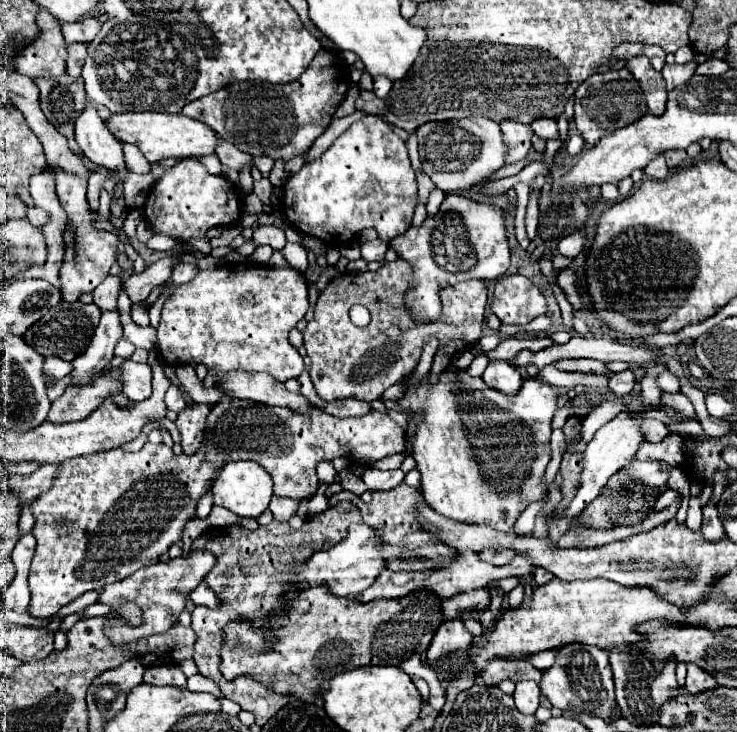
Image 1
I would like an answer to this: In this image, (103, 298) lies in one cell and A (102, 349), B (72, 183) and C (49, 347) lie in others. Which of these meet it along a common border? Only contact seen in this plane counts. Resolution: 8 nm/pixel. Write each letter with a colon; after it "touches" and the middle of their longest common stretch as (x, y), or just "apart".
A: touches (109, 310)
B: touches (99, 283)
C: touches (97, 306)

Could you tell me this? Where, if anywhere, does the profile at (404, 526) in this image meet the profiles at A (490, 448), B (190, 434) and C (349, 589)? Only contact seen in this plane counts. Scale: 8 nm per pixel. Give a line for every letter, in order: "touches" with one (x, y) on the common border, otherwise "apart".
A: touches (422, 493)
B: apart
C: touches (381, 545)

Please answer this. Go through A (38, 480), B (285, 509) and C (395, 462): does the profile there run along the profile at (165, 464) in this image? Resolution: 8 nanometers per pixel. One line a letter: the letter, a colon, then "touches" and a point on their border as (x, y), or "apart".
A: touches (49, 489)
B: touches (286, 497)
C: touches (386, 456)

